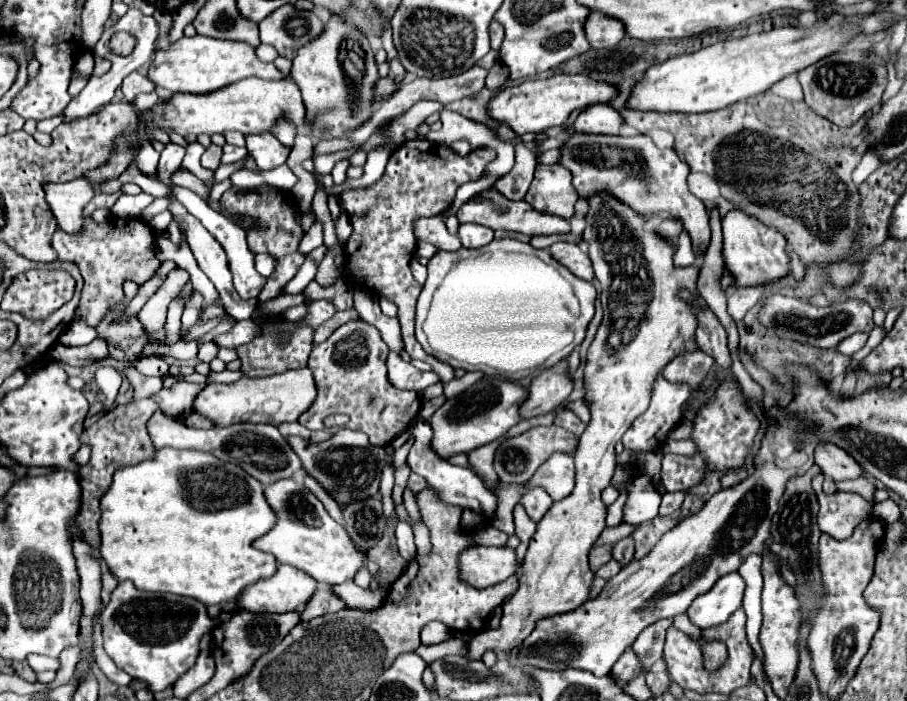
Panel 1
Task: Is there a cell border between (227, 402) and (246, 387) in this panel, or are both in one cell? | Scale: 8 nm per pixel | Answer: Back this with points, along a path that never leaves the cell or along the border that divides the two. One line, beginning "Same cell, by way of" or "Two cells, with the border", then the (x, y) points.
Same cell, by way of (236, 397)

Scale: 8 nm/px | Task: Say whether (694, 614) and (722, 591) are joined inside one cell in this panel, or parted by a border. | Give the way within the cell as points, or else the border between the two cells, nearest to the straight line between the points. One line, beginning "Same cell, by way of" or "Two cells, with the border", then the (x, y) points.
Same cell, by way of (707, 605)

